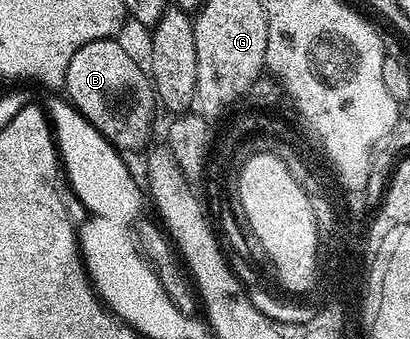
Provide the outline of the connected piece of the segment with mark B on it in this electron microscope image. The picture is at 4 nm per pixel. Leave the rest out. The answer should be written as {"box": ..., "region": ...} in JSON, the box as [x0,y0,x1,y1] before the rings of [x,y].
{"box":[63,37,157,152],"region":[[[112,37],[81,45],[81,49],[77,49],[77,53],[73,53],[69,61],[63,87],[70,103],[119,152],[142,152],[152,142],[151,126],[155,123],[155,107],[157,111],[155,84],[151,82],[151,76],[145,70],[144,64],[142,67],[119,41]]]}

